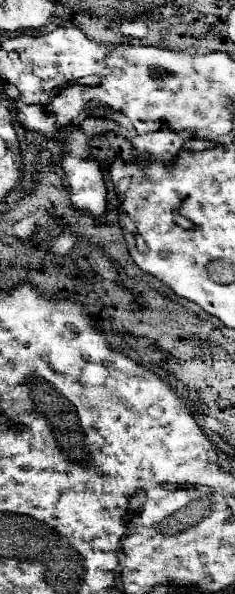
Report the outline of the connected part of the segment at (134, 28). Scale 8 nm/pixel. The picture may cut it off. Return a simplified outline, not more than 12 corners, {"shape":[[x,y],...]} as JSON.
{"shape":[[122,22],[124,38],[144,38],[144,22]]}

